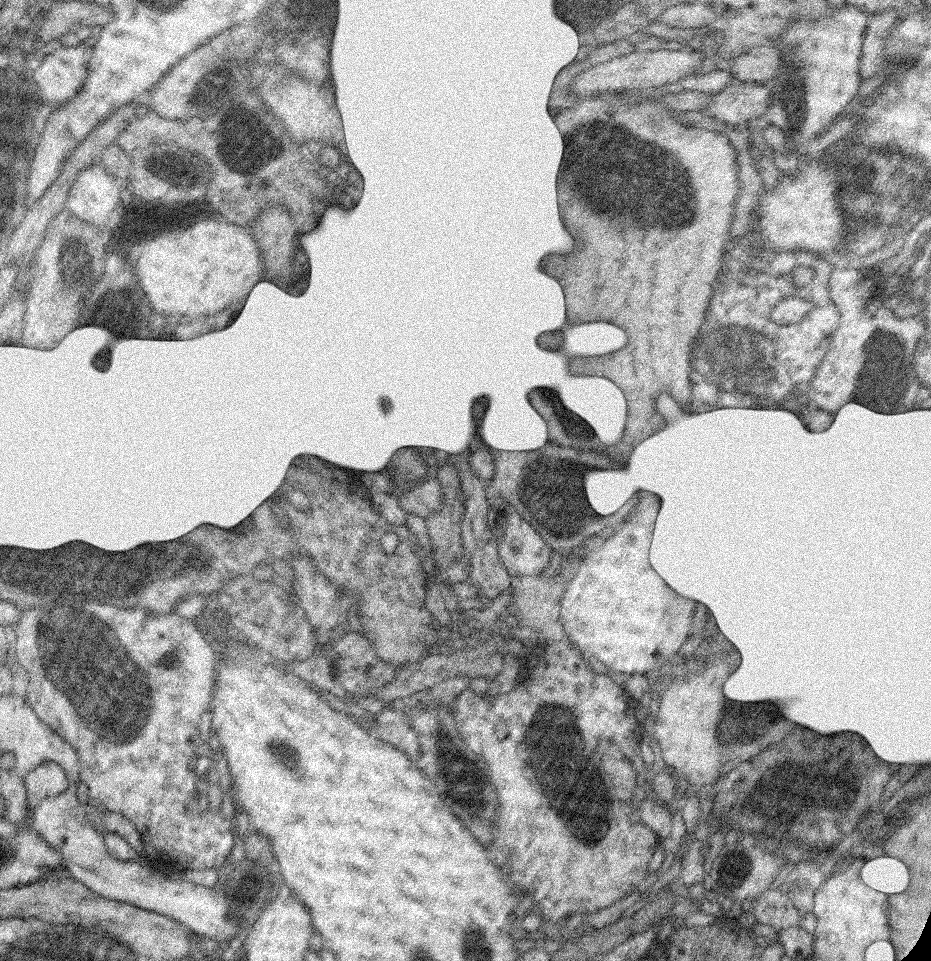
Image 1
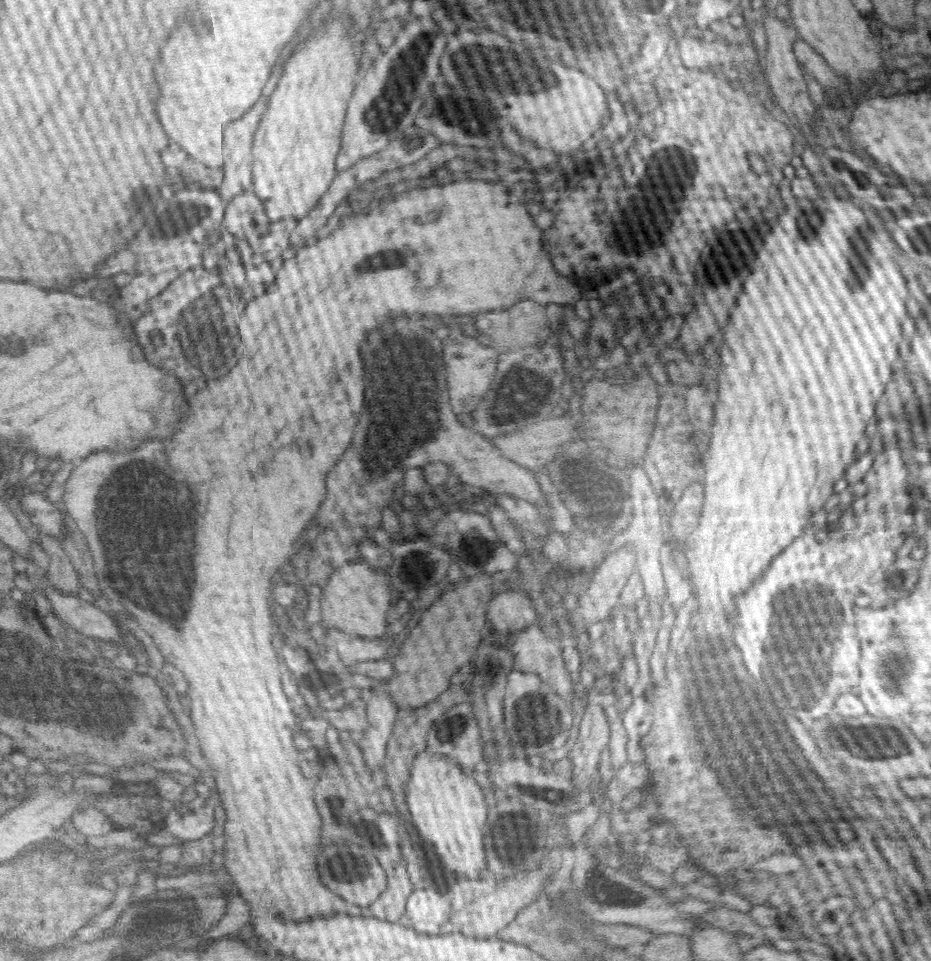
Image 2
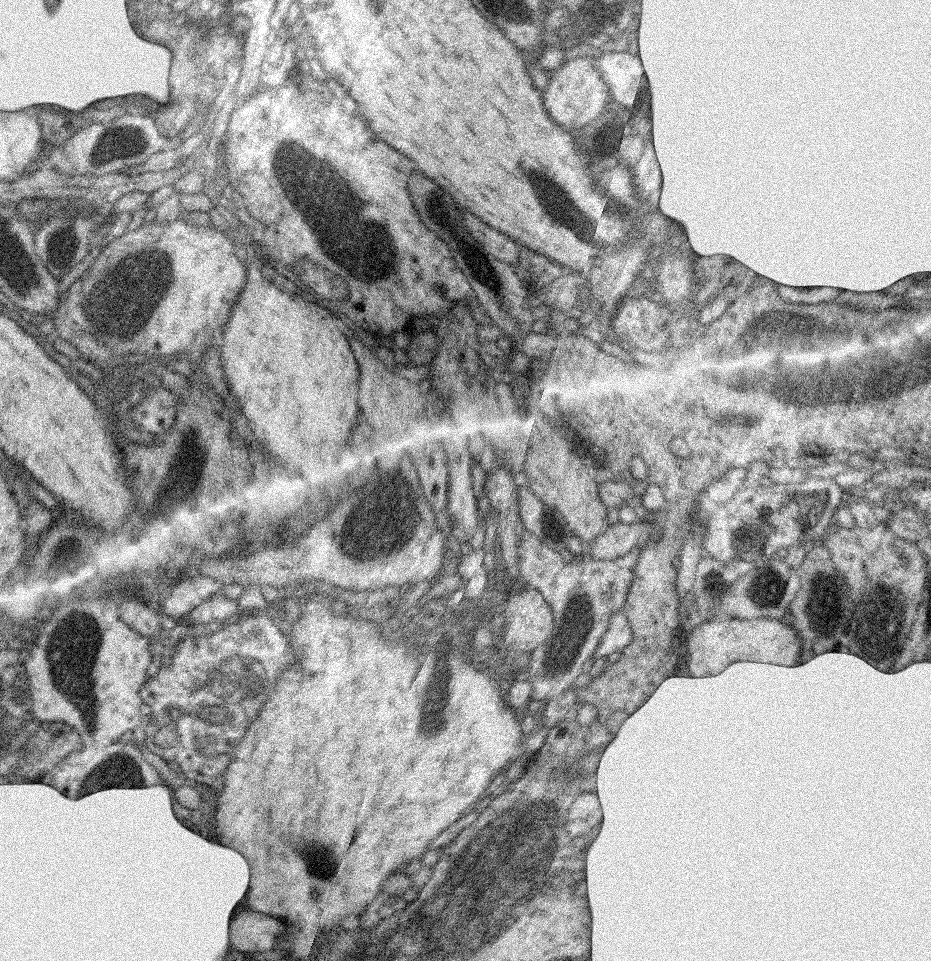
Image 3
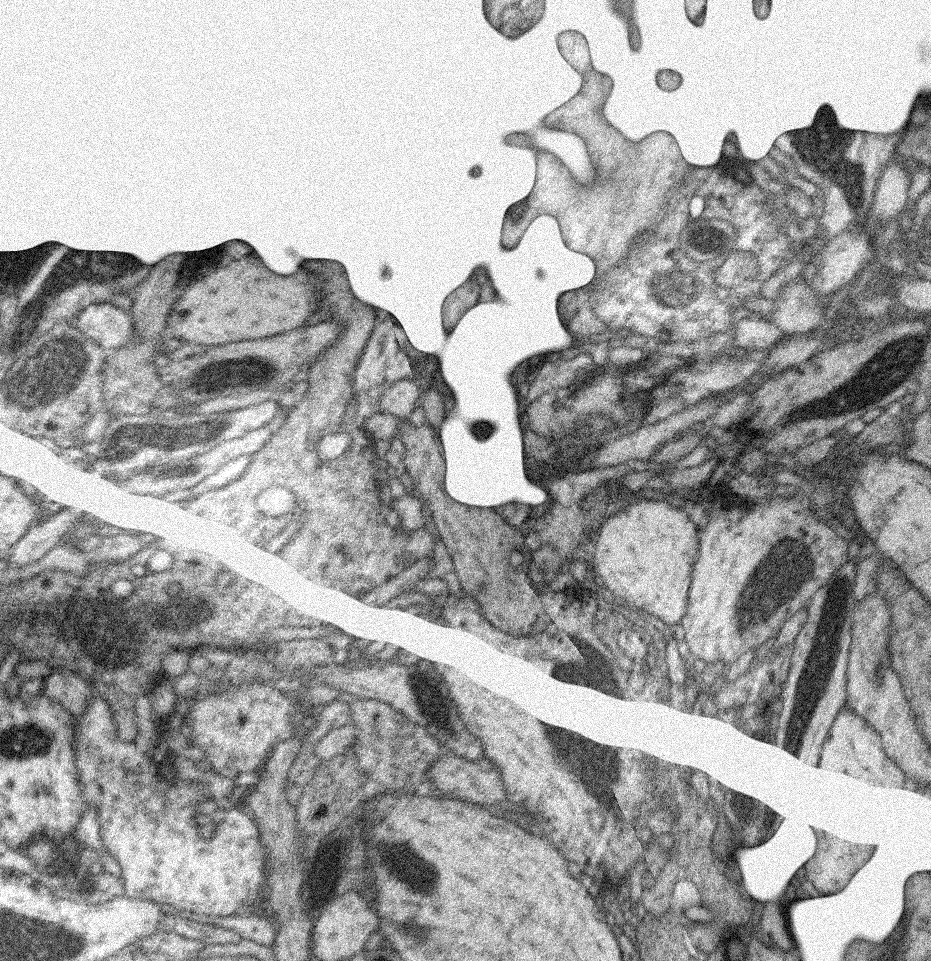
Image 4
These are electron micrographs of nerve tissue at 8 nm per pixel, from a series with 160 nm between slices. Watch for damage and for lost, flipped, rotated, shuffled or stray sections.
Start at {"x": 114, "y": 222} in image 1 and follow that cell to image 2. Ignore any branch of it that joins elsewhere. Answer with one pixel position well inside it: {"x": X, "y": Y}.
{"x": 430, "y": 911}

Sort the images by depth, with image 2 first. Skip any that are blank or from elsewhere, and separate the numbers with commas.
2, 1, 3, 4

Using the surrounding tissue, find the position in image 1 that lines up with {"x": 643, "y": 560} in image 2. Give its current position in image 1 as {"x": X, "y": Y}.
{"x": 289, "y": 571}

